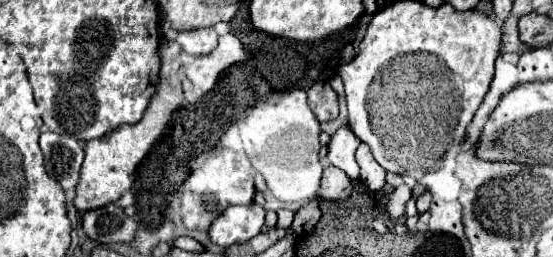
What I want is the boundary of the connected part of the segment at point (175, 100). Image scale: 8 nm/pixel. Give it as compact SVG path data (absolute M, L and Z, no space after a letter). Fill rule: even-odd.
M173 40L161 42L161 72L159 72L159 84L155 90L155 96L151 98L147 112L139 120L139 124L123 124L115 128L115 132L109 132L107 136L101 136L99 140L89 140L85 150L85 160L79 172L79 184L75 188L75 208L79 214L85 214L89 210L107 206L111 202L117 202L123 192L127 192L135 180L135 168L145 158L145 154L151 150L151 146L157 142L157 138L165 132L171 114L183 104L183 90L181 80L177 76L181 68L181 48Z

